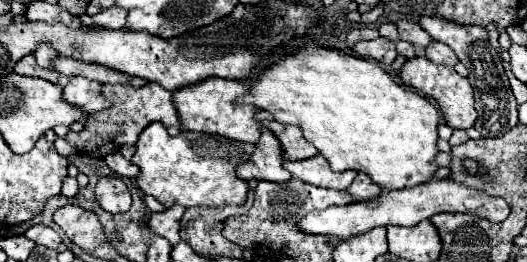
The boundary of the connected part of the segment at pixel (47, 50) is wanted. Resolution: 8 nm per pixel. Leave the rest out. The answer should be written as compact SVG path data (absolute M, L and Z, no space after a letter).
M43 42L43 44L37 44L37 46L35 46L35 52L33 52L33 54L37 56L37 62L39 62L41 66L51 68L51 66L49 66L49 62L53 60L53 56L55 56L57 52L53 50L53 46L51 46L51 44L45 44L45 42Z

